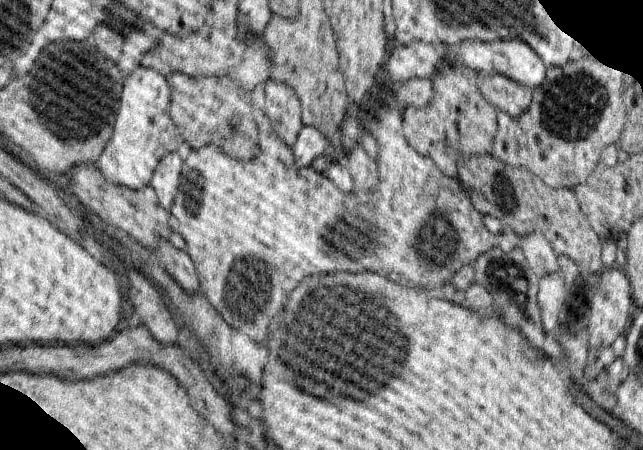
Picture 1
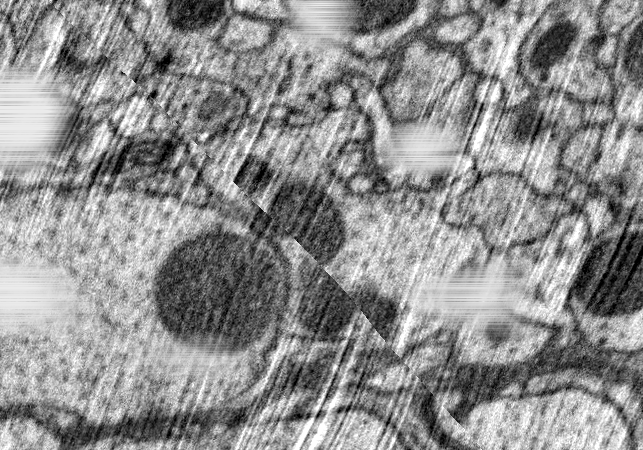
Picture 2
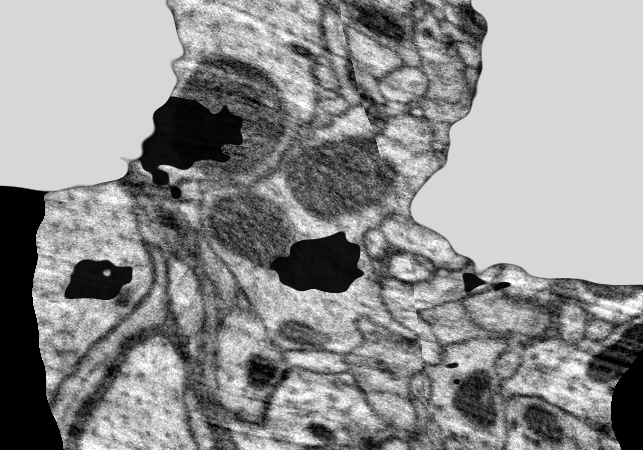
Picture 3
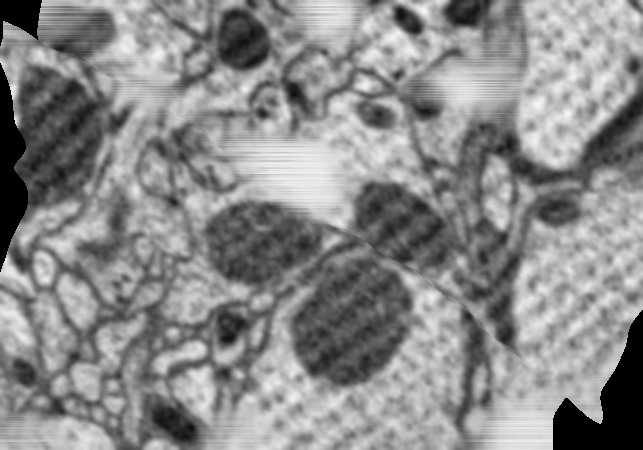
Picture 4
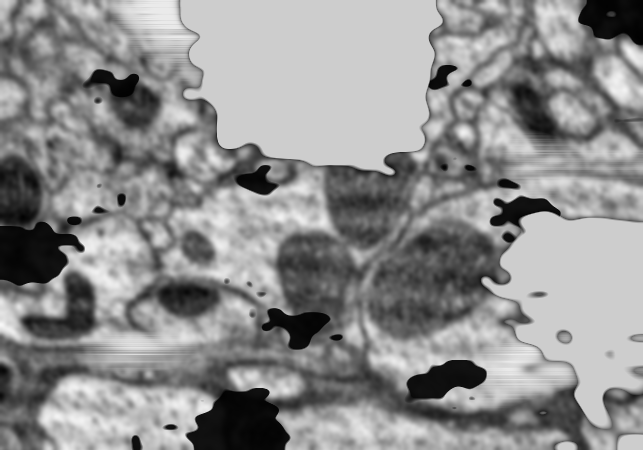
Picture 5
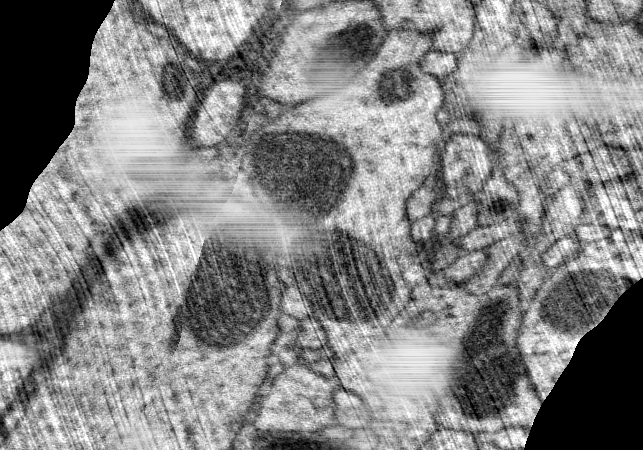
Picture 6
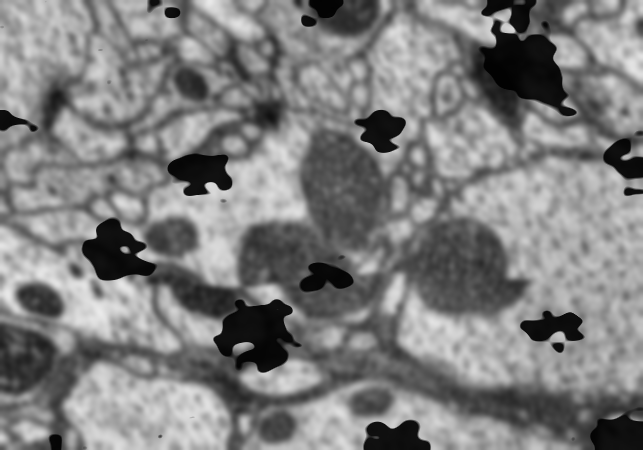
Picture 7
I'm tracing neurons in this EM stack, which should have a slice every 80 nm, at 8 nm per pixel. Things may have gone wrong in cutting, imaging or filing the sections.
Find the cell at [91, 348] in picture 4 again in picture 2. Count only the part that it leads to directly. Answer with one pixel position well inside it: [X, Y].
[244, 34]

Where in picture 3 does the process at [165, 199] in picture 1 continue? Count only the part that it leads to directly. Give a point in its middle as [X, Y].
[317, 359]

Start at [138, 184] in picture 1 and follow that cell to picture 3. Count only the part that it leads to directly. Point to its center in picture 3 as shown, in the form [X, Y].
[311, 407]

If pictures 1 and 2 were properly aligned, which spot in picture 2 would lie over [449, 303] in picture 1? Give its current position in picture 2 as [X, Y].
[174, 205]

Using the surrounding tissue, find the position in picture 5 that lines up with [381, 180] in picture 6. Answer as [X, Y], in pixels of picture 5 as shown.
[273, 207]

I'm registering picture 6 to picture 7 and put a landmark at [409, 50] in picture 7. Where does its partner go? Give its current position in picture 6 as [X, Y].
[419, 413]

